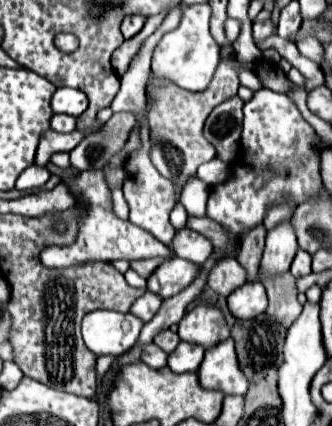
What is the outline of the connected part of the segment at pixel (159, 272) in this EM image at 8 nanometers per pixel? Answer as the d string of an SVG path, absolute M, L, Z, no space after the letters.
M170 258L164 260L150 276L148 276L148 284L146 288L154 294L158 294L160 298L170 298L176 292L184 290L186 284L192 282L192 278L196 278L198 266L188 262L188 260L180 260L180 258Z

